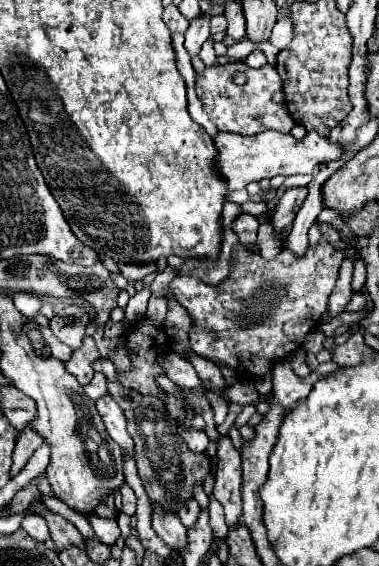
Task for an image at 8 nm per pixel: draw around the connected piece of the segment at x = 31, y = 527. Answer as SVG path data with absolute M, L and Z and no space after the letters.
M25 514L23 520L21 520L21 528L27 534L31 534L31 538L35 538L39 542L45 542L51 536L49 528L47 528L47 522L41 516L35 516L35 514Z

